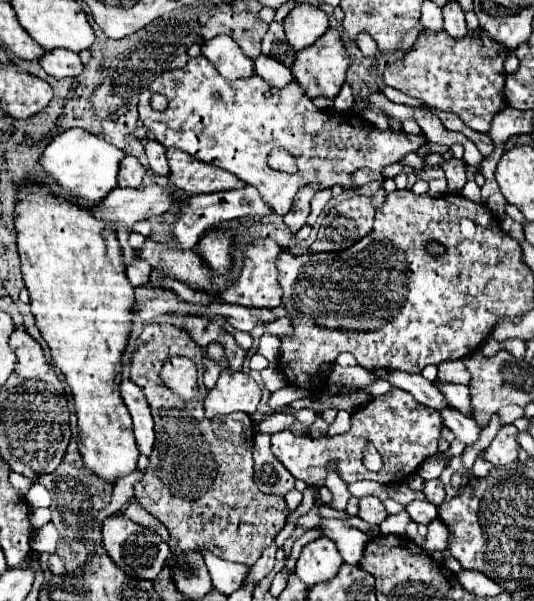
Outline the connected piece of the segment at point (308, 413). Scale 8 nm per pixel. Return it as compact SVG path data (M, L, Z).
M286 405L286 407L282 407L282 413L294 415L294 419L300 421L302 425L312 425L316 421L316 411L314 409L294 409L294 407Z

